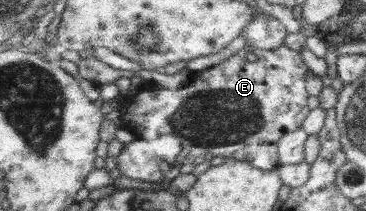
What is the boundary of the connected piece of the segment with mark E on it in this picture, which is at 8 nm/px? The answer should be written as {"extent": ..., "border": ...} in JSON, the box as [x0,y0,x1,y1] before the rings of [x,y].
{"extent":[117,44,309,170],"border":[[[246,44],[242,50],[217,65],[191,74],[187,85],[176,90],[158,87],[137,94],[128,94],[118,112],[117,120],[133,130],[144,140],[161,136],[175,136],[182,143],[177,163],[199,165],[213,157],[235,158],[248,161],[262,170],[272,170],[281,165],[279,145],[285,134],[304,127],[309,115],[309,67],[299,51],[281,44],[277,49],[263,50]]]}

